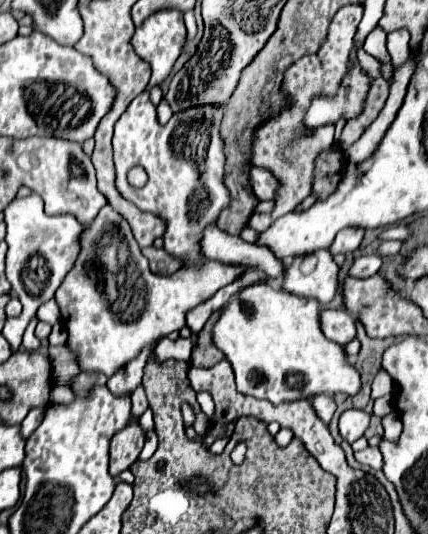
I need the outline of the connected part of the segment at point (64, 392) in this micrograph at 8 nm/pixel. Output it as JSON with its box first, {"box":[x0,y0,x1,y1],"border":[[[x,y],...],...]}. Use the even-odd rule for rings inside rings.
{"box":[51,387,74,404],"border":[[[54,387],[52,389],[51,404],[69,404],[74,400],[74,393],[68,387]]]}

